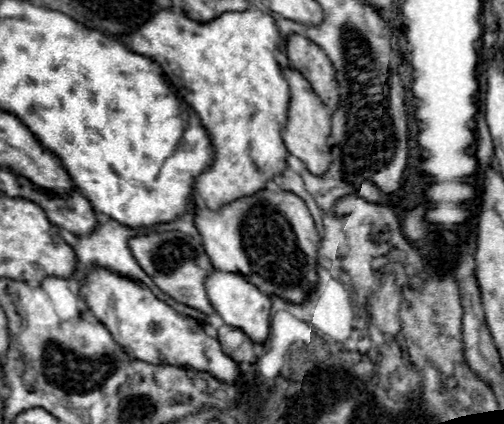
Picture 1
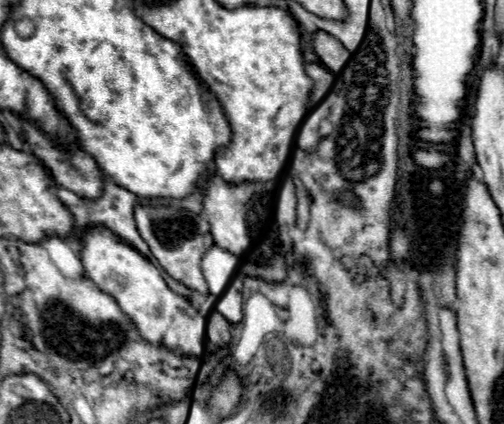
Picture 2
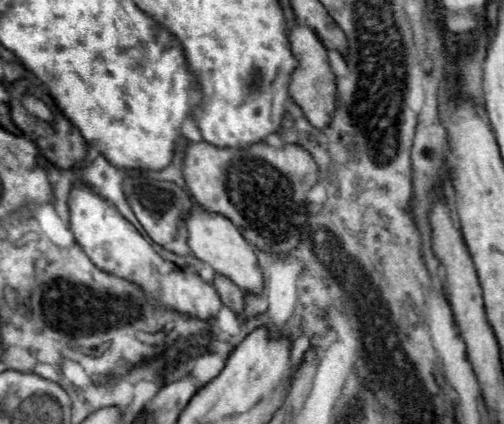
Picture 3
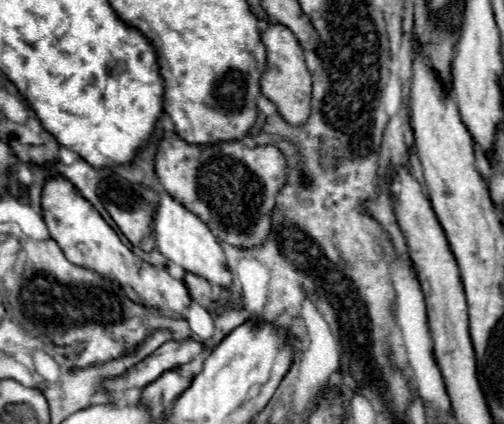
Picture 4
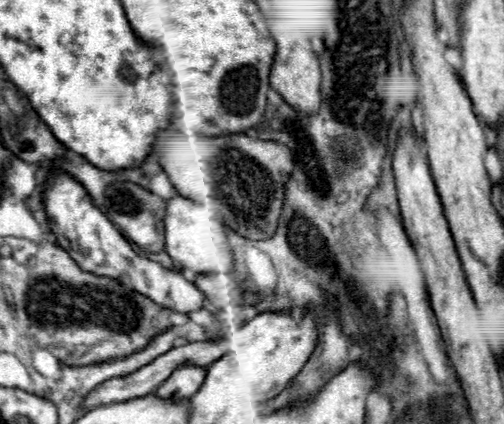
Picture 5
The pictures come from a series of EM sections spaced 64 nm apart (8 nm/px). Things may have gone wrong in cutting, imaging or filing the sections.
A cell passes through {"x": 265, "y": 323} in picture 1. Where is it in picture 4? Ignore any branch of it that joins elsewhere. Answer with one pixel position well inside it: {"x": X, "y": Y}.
{"x": 183, "y": 238}

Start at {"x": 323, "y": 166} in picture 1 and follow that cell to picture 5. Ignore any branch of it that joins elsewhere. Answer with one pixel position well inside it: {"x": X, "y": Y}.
{"x": 297, "y": 75}

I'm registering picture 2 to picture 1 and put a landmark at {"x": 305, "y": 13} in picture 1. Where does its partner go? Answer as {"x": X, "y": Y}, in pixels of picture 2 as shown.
{"x": 339, "y": 17}

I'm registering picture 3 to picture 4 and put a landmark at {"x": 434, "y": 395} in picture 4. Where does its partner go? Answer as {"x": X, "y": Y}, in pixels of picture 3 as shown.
{"x": 462, "y": 383}

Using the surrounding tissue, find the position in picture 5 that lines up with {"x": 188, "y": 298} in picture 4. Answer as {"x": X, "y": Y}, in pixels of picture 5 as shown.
{"x": 201, "y": 306}

